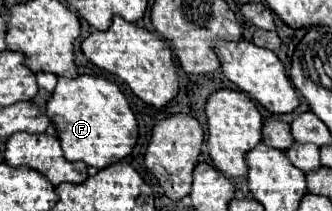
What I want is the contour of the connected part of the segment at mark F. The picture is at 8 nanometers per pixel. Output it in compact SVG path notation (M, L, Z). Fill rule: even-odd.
M58 77L58 85L46 105L46 115L52 119L52 125L58 133L64 157L68 161L84 161L96 169L104 169L128 157L138 141L138 121L130 109L128 99L118 89L118 85L102 77Z

